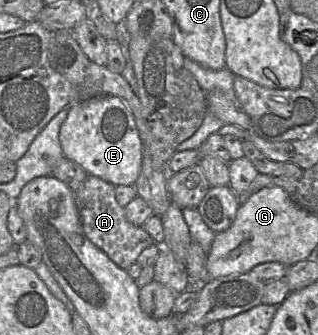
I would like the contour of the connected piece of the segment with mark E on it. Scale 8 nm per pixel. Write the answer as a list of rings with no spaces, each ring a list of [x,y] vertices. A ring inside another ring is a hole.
[[[103,96],[69,107],[59,131],[63,154],[94,175],[116,186],[135,185],[142,163],[142,142],[135,119],[127,105],[116,96]]]

